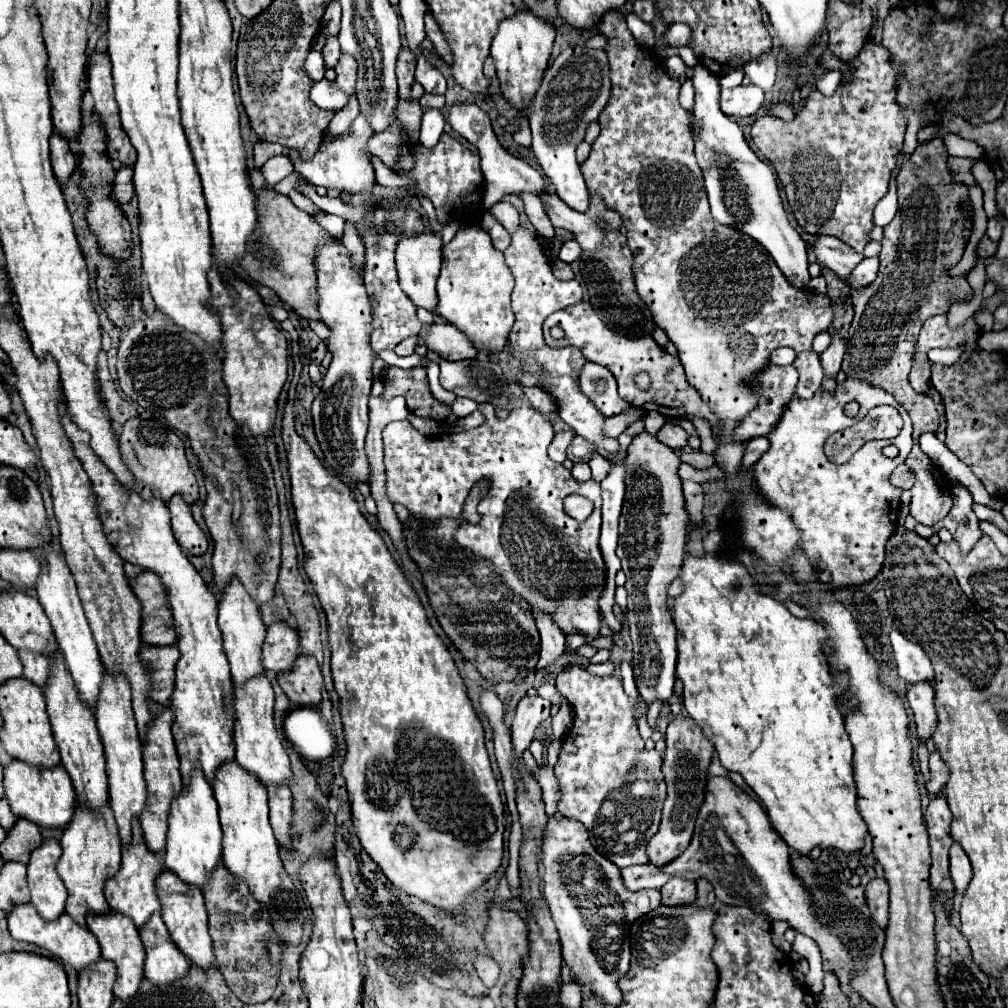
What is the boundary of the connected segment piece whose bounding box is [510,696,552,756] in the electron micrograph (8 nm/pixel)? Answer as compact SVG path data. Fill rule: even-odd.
M524 696L520 704L516 706L514 720L512 720L512 744L516 756L522 756L524 750L534 740L534 732L550 716L550 700L544 700L540 696Z

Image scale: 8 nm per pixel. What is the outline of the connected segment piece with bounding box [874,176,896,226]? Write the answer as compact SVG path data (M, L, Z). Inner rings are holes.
M890 178L890 186L888 186L888 194L878 202L876 210L874 210L874 222L878 226L886 226L890 224L890 220L896 214L896 178Z

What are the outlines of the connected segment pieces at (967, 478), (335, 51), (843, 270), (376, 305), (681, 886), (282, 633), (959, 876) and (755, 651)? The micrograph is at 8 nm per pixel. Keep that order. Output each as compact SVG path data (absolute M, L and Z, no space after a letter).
M924 432L920 436L920 448L924 450L924 454L950 478L962 482L974 496L974 502L980 502L980 504L986 504L994 510L1000 510L1004 506L1004 502L1000 498L994 498L986 492L986 488L982 486L982 482L970 472L970 468L960 462L938 438L934 432Z
M328 36L326 38L326 44L322 48L322 54L324 54L324 64L326 68L334 68L342 50L340 50L340 42L336 42L336 36Z
M814 234L814 246L810 248L810 254L814 262L830 268L840 278L846 278L854 270L854 266L860 264L864 258L864 254L852 250L838 238L818 234Z
M376 228L368 230L364 234L365 263L364 286L370 298L372 306L372 334L370 334L370 346L374 352L382 350L394 350L400 340L406 336L420 334L422 324L416 318L416 306L412 300L400 290L398 278L396 278L396 266L394 266L394 250L396 250L396 238L388 232L378 234Z
M670 878L662 886L662 904L690 904L696 898L696 882L688 878Z
M276 622L268 626L268 634L262 646L264 668L276 674L284 670L292 670L294 660L298 658L298 634L284 622Z
M956 842L950 848L950 876L952 876L954 892L964 894L964 890L968 888L968 882L972 880L972 866L968 856Z
M684 554L684 562L680 566L680 580L682 580L682 594L674 598L674 604L670 608L670 614L674 618L676 630L678 630L678 666L676 666L676 676L684 684L684 708L688 714L698 722L698 726L704 730L706 738L714 742L718 758L722 766L730 772L738 772L746 784L758 794L762 804L766 806L768 818L772 828L782 836L782 840L802 852L808 854L814 846L820 848L838 848L842 852L856 852L864 846L864 836L866 836L866 824L862 822L862 816L858 812L856 804L856 786L852 778L852 744L848 738L848 732L844 728L844 718L838 710L838 696L844 692L846 680L832 678L830 666L826 662L826 656L822 652L822 644L826 642L826 632L822 626L818 626L810 618L796 618L790 614L790 610L778 602L774 596L768 596L760 590L758 584L754 584L754 578L750 578L750 572L746 566L738 560L730 560L718 554L702 554L702 556L692 556Z

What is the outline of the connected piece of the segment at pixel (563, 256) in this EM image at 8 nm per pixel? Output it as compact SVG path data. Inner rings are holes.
M566 240L564 244L562 244L562 248L560 248L560 254L558 254L558 258L562 260L562 262L574 262L578 256L582 254L582 248L578 246L578 242L576 240Z

